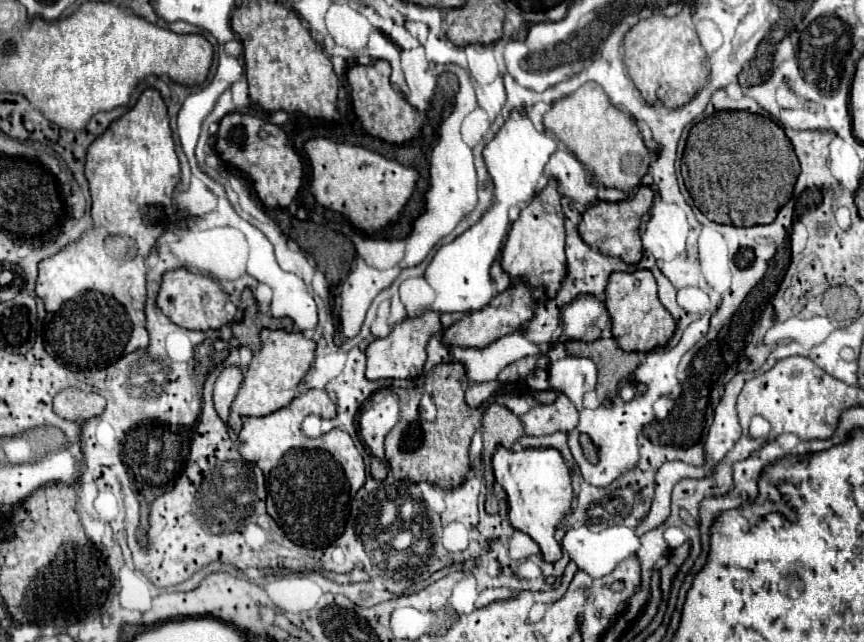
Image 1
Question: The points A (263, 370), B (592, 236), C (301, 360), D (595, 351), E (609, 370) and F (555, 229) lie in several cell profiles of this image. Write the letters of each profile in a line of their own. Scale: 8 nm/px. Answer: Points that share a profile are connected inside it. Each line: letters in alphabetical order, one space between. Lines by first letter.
A C
B
D E
F

